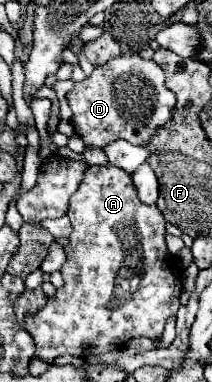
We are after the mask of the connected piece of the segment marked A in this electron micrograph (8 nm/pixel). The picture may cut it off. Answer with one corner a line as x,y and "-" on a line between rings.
87,167
77,193
69,201
67,217
71,219
73,233
65,245
67,261
63,265
63,289
57,289
53,299
35,315
27,317
27,331
33,335
37,351
35,357
53,361
59,355
91,357
107,353
115,347
123,347
137,337
159,339
169,317
181,307
179,295
183,289
183,273
177,257
167,251
165,245
165,219
157,205
143,205
135,193
129,173
123,169

